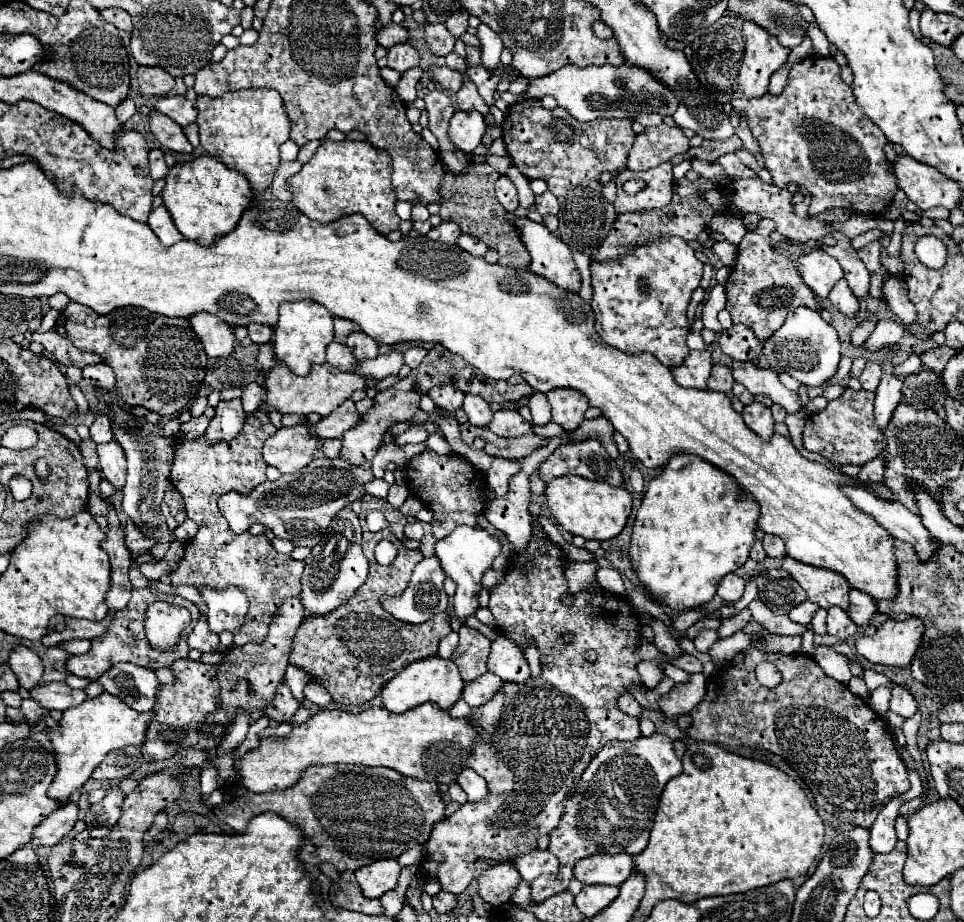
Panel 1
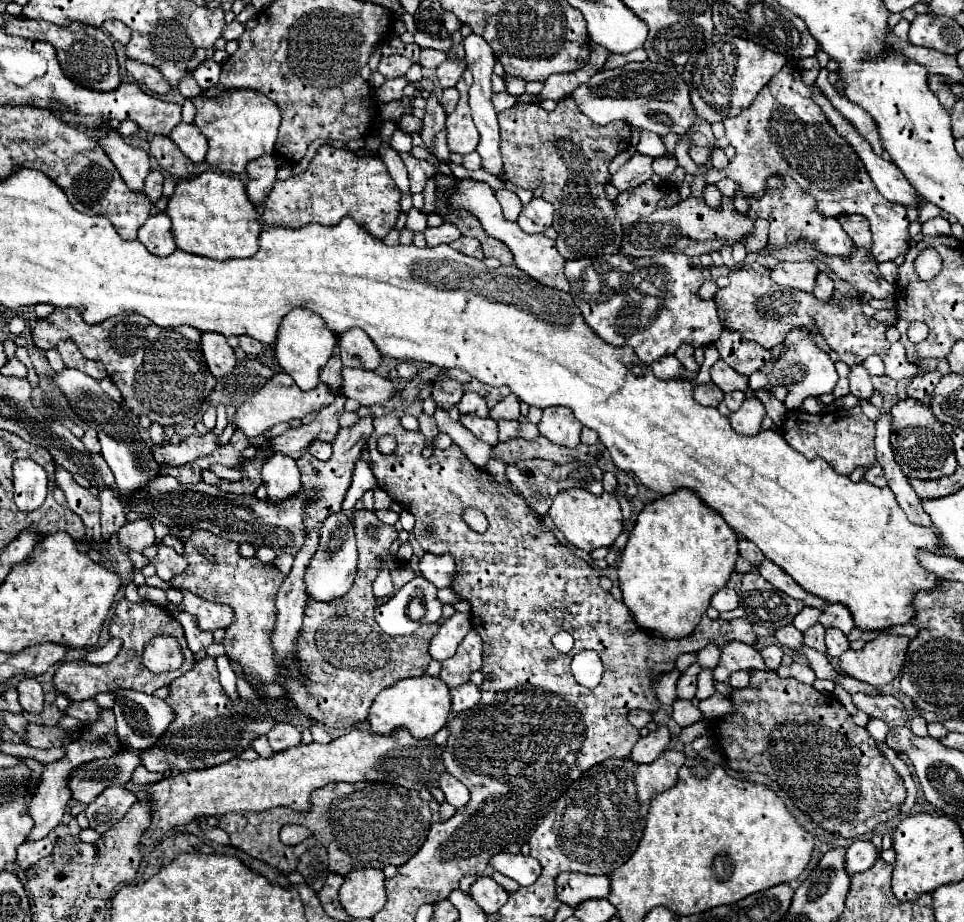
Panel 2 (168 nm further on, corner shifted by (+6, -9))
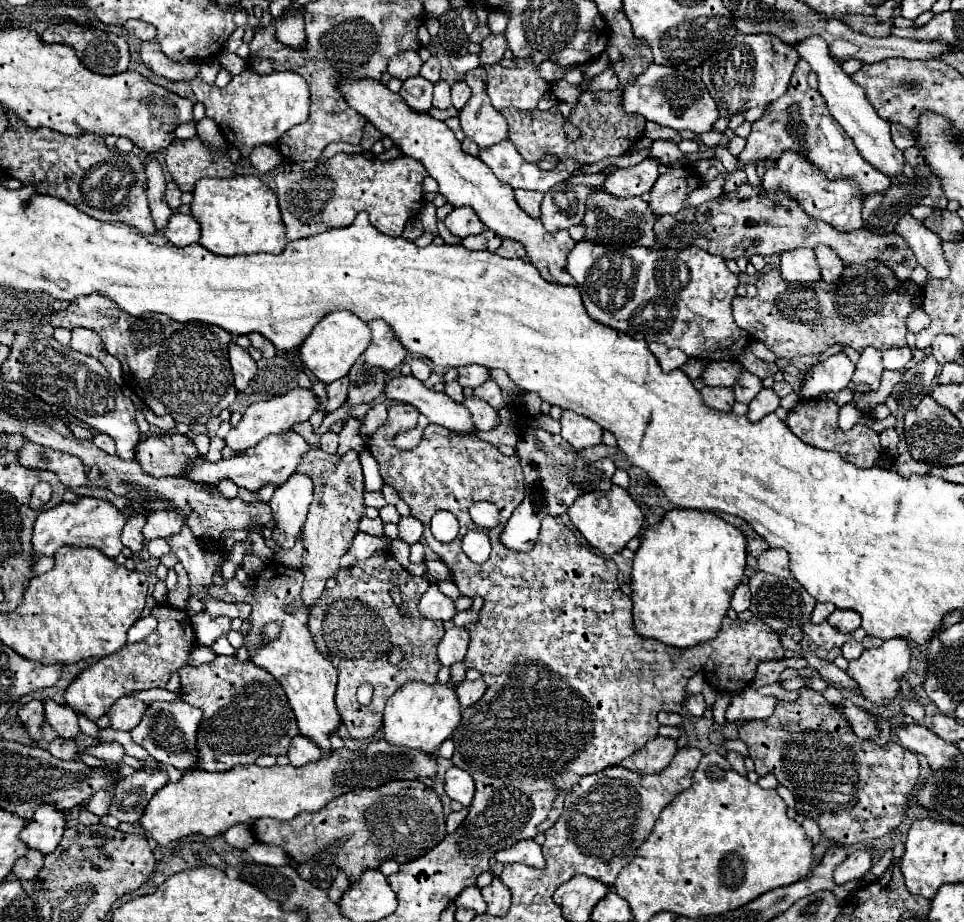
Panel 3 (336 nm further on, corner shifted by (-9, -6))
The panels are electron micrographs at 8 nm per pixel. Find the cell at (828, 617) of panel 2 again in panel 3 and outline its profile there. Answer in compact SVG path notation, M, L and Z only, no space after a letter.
M834 610L828 616L828 624L834 626L836 630L848 634L860 626L860 614L858 612L844 612L844 610Z

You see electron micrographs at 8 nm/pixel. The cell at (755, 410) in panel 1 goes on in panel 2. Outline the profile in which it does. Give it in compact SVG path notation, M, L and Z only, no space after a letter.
M745 399L739 411L729 415L731 427L743 435L757 435L761 431L761 421L765 417L765 407L759 399Z

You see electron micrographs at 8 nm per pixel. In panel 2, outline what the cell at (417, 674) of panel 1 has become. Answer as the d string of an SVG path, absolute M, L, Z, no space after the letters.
M409 677L397 681L393 687L387 687L377 695L373 707L369 711L369 723L373 733L391 733L395 727L407 727L413 737L433 737L441 727L447 725L451 711L451 695L449 687L441 683L439 677Z

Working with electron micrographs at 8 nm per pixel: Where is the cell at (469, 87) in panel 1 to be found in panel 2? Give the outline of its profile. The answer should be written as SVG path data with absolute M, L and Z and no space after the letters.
M443 89L443 97L441 97L441 105L447 113L453 113L455 107L457 107L457 101L459 101L459 93L457 89Z

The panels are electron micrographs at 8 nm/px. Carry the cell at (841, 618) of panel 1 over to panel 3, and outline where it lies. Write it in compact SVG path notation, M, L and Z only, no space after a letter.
M848 640L844 646L842 646L842 656L846 658L846 660L856 660L860 654L862 654L862 644L860 642L856 642L856 640Z

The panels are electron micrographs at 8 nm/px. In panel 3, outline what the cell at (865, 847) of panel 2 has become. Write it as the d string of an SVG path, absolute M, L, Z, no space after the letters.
M856 850L842 864L836 866L834 882L840 886L840 884L846 884L850 880L860 880L868 872L870 864L872 864L870 852L868 850Z

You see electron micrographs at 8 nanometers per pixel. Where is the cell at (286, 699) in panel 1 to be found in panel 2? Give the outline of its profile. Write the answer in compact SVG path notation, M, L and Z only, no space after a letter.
M277 721L275 727L267 733L267 739L269 739L273 751L285 751L285 749L301 743L301 733L297 731L295 725L291 725L287 721Z

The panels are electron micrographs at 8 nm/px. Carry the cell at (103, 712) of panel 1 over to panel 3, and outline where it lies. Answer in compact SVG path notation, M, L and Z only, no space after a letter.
M50 804L40 806L32 820L24 826L24 832L20 832L20 840L40 854L50 854L56 850L60 836L66 826L66 816L62 812L56 812Z

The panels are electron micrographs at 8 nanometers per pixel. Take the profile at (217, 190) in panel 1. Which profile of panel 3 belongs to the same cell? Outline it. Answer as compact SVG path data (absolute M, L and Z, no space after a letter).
M256 176L234 178L204 178L196 184L190 204L192 216L200 222L200 244L218 256L254 254L254 252L284 252L288 240L280 216L276 194Z

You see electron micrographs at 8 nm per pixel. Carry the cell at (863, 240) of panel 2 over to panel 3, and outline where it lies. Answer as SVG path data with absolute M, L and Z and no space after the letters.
M920 162L914 168L914 178L906 178L898 184L894 182L886 192L872 192L864 198L864 206L862 206L864 228L868 228L870 232L876 232L876 234L894 232L896 222L902 218L902 214L906 214L916 204L924 204L924 206L932 206L932 208L946 208L946 204L948 204L938 176L932 172L932 168L926 162Z

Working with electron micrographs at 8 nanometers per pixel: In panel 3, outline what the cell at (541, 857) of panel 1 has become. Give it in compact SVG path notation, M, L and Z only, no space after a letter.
M520 840L510 848L504 848L494 854L494 858L502 864L512 864L512 862L522 862L526 866L542 868L544 866L544 856L540 846L534 840Z

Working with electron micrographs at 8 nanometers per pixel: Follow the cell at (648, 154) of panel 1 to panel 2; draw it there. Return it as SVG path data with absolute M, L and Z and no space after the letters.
M635 153L631 159L625 161L625 165L611 177L611 183L619 189L619 191L625 191L629 187L637 187L645 181L651 179L653 175L653 169L651 169L651 163L655 159L649 157L649 155L641 155L641 153Z

